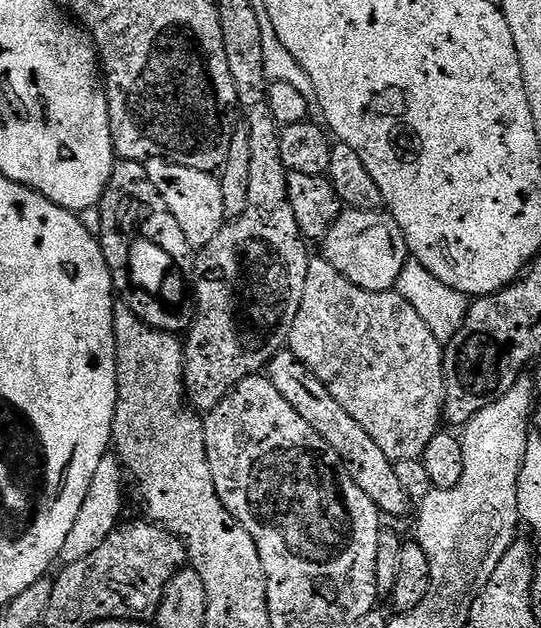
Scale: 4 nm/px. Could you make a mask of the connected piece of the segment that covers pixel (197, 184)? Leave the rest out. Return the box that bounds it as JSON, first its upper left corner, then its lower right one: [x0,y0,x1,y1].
[145,159,227,249]

